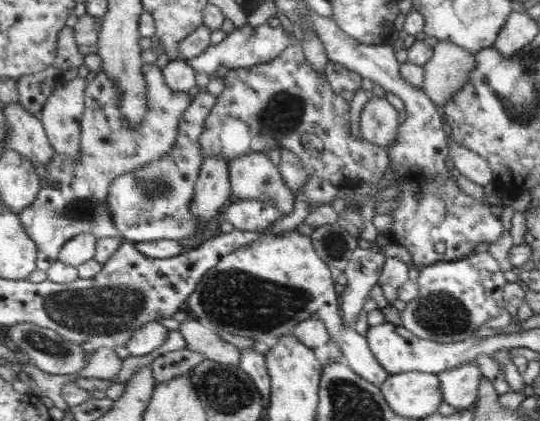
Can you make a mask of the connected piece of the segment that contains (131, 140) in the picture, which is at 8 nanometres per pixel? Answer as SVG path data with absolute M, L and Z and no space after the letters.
M144 63L143 70L149 112L138 129L130 127L124 119L122 88L101 71L91 78L85 91L86 109L82 118L79 158L56 152L44 166L45 176L37 200L20 214L23 227L38 247L38 270L50 270L59 261L61 250L77 235L95 234L97 239L121 239L107 202L111 182L125 172L163 158L175 148L179 125L193 98L183 91L174 91L167 84L162 69L155 64Z

